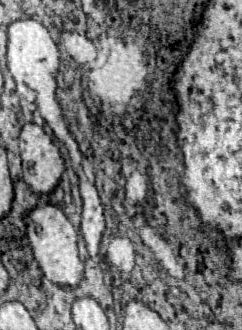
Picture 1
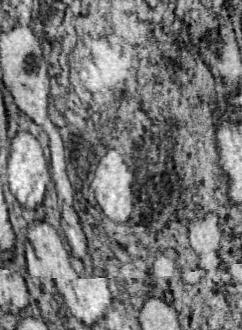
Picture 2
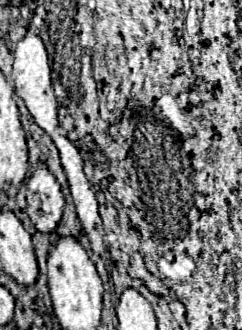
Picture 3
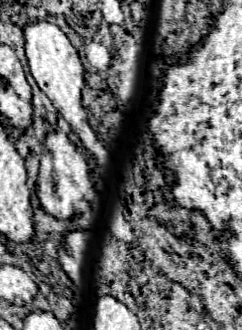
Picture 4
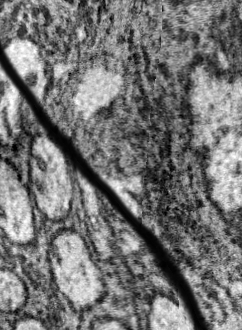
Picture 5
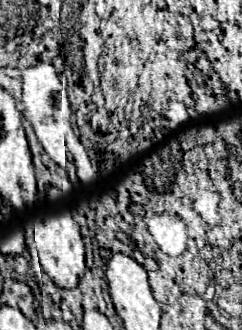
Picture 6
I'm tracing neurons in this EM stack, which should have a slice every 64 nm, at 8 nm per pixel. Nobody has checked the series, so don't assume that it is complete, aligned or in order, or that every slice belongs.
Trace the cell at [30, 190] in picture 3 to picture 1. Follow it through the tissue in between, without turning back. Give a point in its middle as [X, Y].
[42, 165]

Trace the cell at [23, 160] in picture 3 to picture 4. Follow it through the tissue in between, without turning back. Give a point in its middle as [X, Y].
[7, 82]

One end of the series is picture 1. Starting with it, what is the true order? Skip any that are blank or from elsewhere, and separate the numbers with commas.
1, 4, 5, 2, 6, 3

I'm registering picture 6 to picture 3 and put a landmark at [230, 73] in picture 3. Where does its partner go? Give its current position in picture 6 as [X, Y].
[240, 80]

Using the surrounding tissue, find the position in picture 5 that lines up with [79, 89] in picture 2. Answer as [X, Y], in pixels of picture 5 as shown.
[70, 109]

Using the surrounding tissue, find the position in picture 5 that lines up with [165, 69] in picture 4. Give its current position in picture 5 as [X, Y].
[168, 69]

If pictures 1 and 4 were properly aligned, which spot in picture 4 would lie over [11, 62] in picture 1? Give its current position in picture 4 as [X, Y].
[30, 63]

